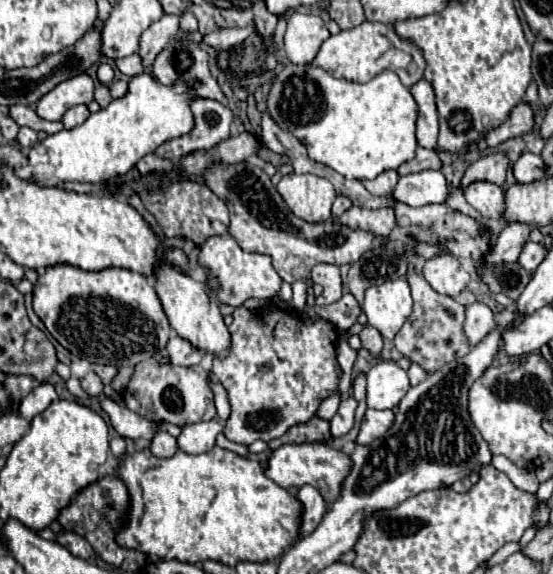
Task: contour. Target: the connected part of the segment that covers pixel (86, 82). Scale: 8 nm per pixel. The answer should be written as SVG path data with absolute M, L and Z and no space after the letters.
M82 73L74 79L62 81L54 91L46 93L38 101L36 113L46 121L60 121L62 115L74 105L88 105L94 99L94 81L90 75Z

